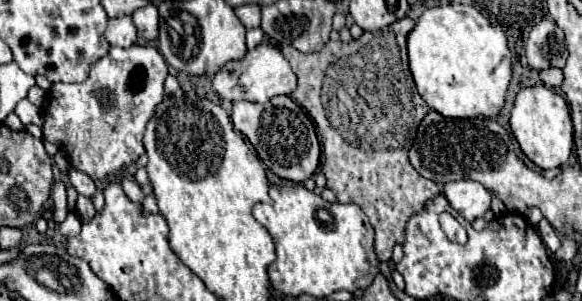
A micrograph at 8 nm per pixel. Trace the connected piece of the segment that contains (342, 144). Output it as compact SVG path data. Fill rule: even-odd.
M403 17L379 31L365 31L351 43L329 41L321 51L315 53L301 53L291 45L281 45L269 37L269 45L277 47L283 53L299 79L295 93L291 93L291 99L307 109L317 125L317 133L321 135L321 171L327 177L327 187L337 195L339 203L355 203L365 211L375 229L375 253L379 261L391 259L395 243L405 241L405 225L409 217L419 213L433 197L439 195L439 187L433 181L421 177L407 157L417 127L429 113L427 103L415 89L407 63L407 35L413 25L413 19ZM387 31L393 39L375 39L383 37Z

